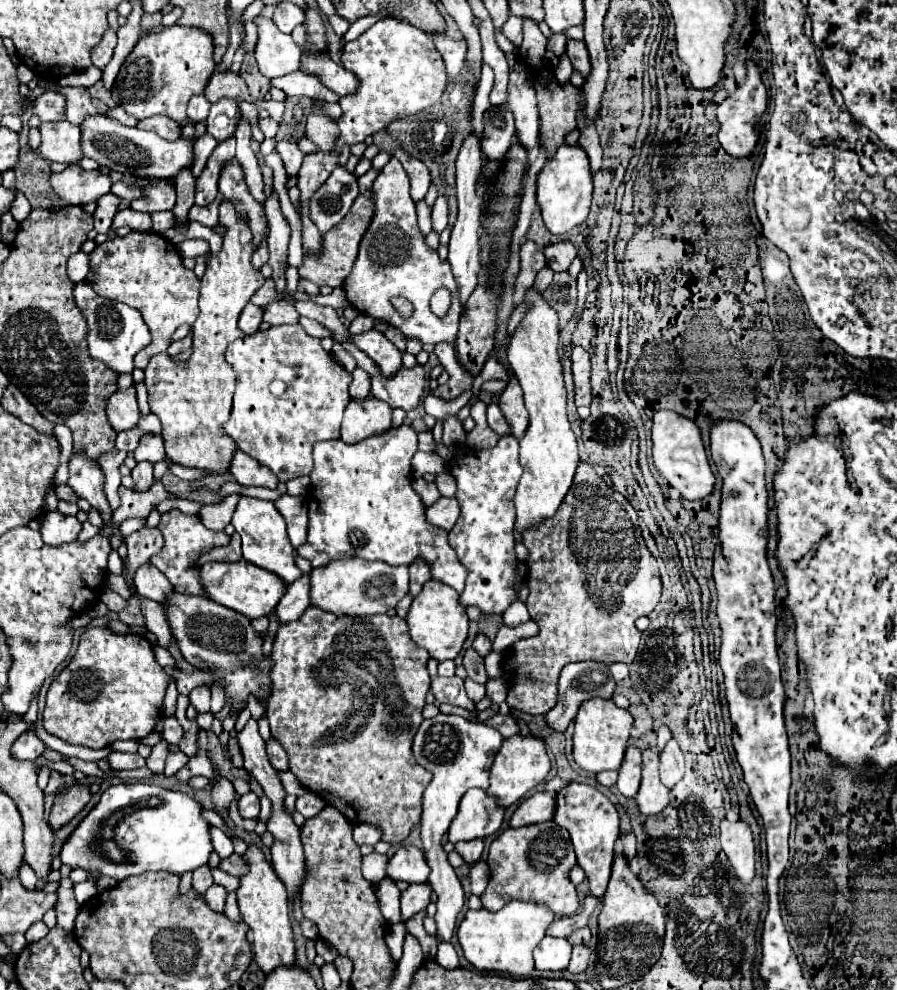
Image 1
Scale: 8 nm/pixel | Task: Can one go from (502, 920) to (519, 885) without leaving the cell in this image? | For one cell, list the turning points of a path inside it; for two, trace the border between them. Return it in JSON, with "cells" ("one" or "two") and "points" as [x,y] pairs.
{"cells":"two","points":[[483,907],[491,911],[498,911],[512,900],[534,901],[541,903],[541,905],[546,905],[547,909],[553,910],[557,914],[558,919]]}

